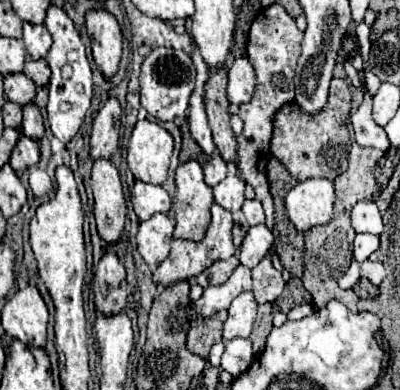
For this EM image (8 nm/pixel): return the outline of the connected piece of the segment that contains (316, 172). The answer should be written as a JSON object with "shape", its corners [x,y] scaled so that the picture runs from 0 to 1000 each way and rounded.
{"shape":[[[835,200],[825,215],[825,251],[810,292],[800,303],[770,303],[750,277],[730,262],[705,272],[685,303],[685,344],[675,364],[675,390],[690,400],[720,441],[740,462],[770,456],[820,456],[835,462],[870,431],[870,390],[875,390],[875,349],[870,349],[870,292],[880,272],[875,226],[860,205]]]}

